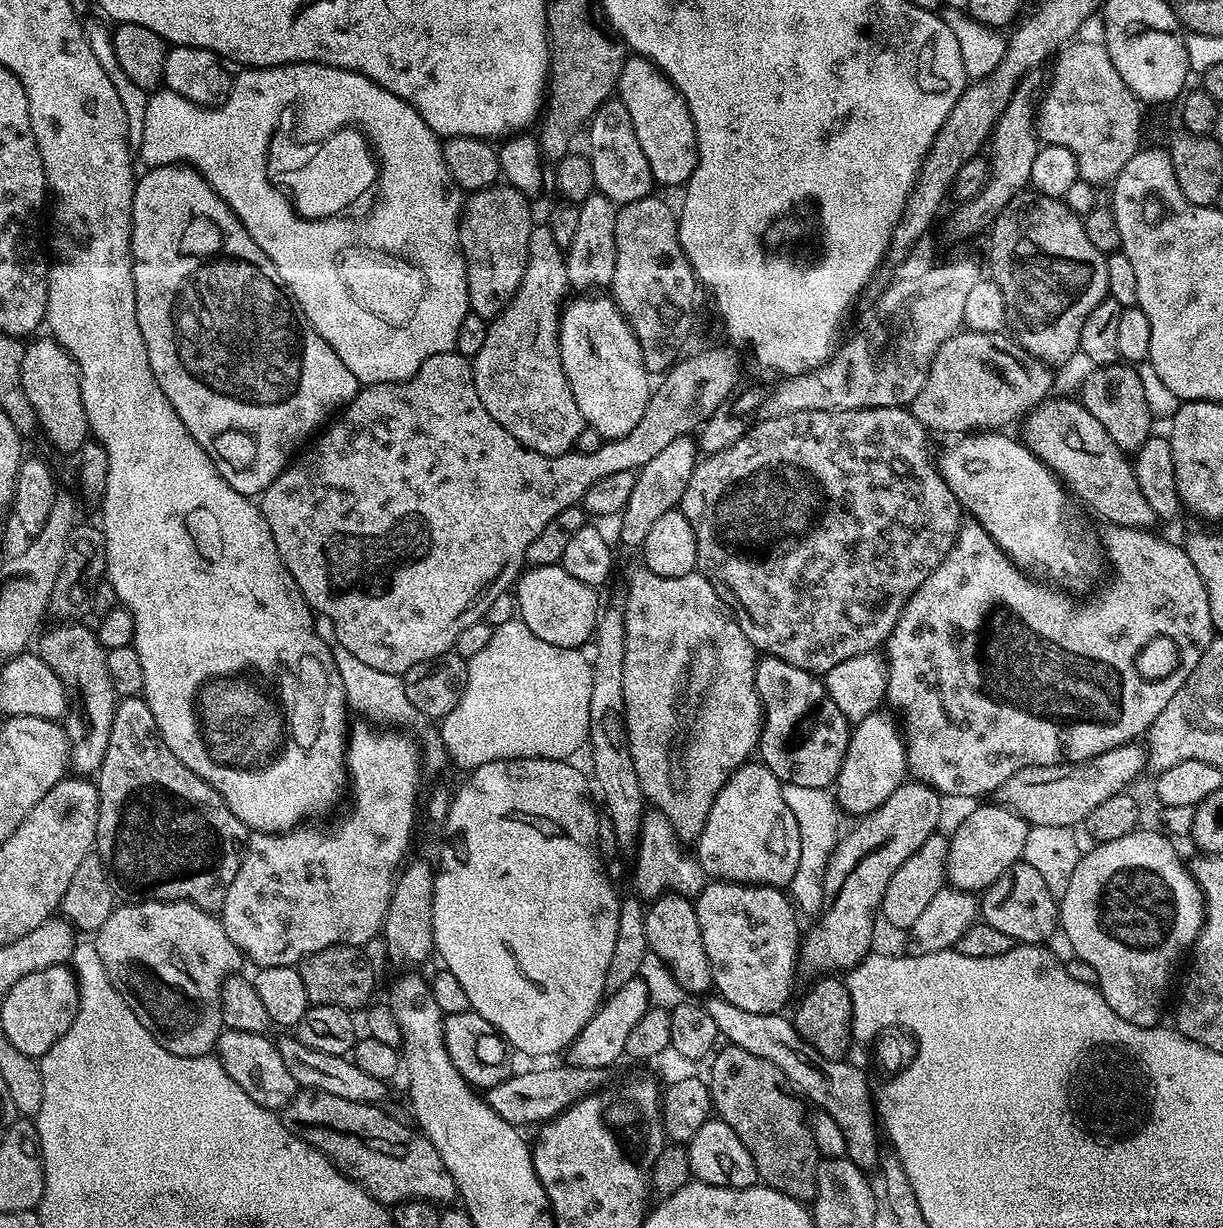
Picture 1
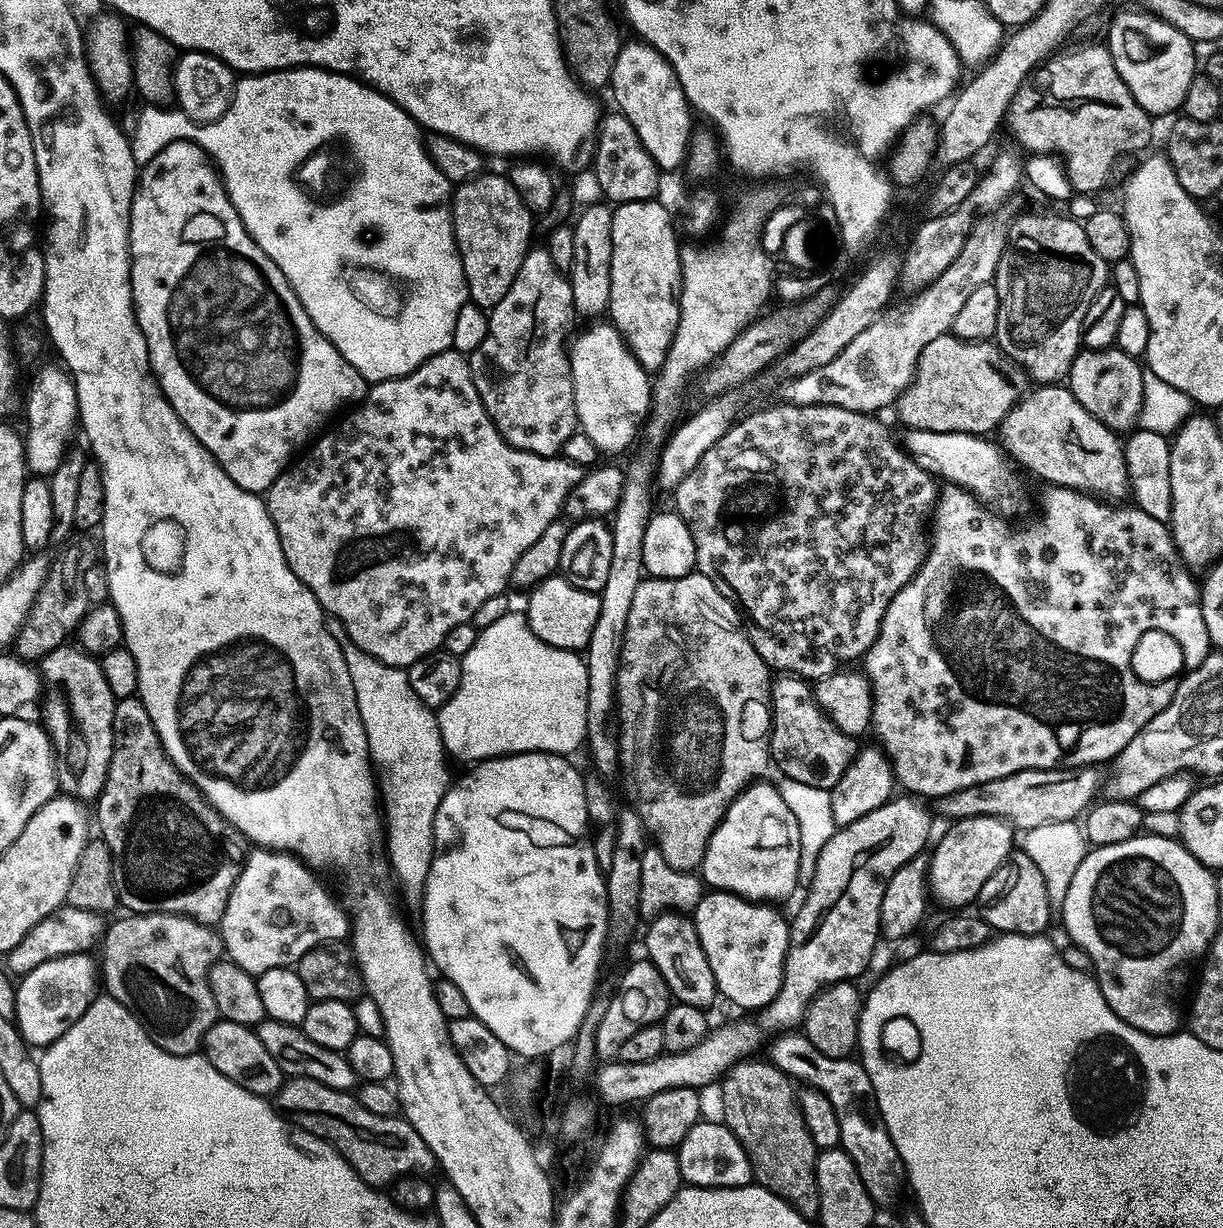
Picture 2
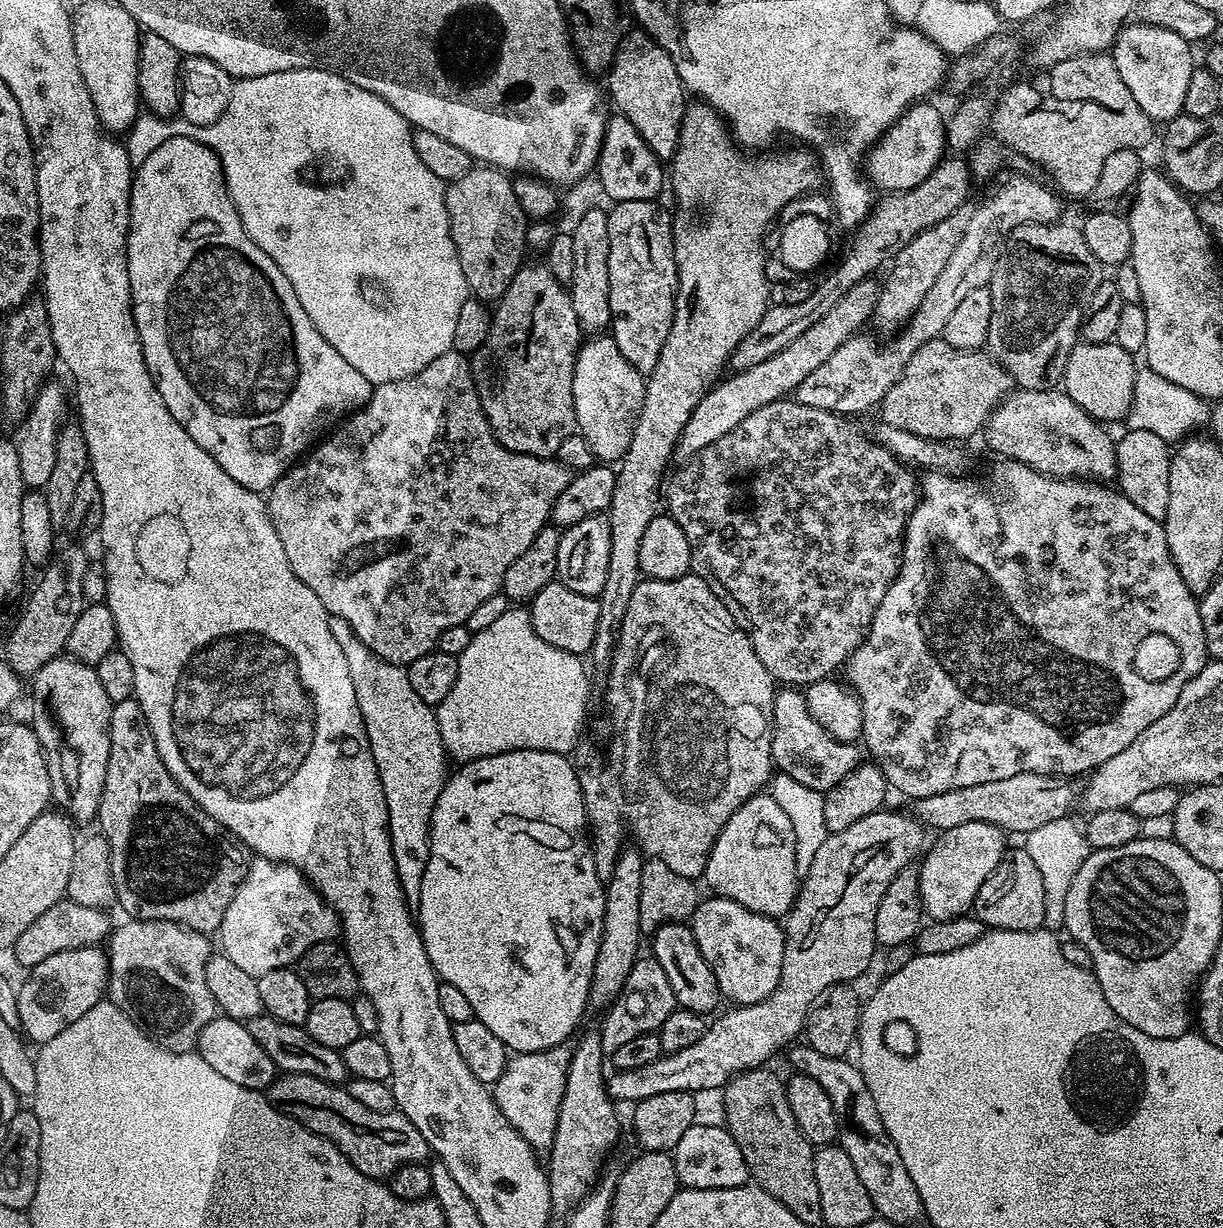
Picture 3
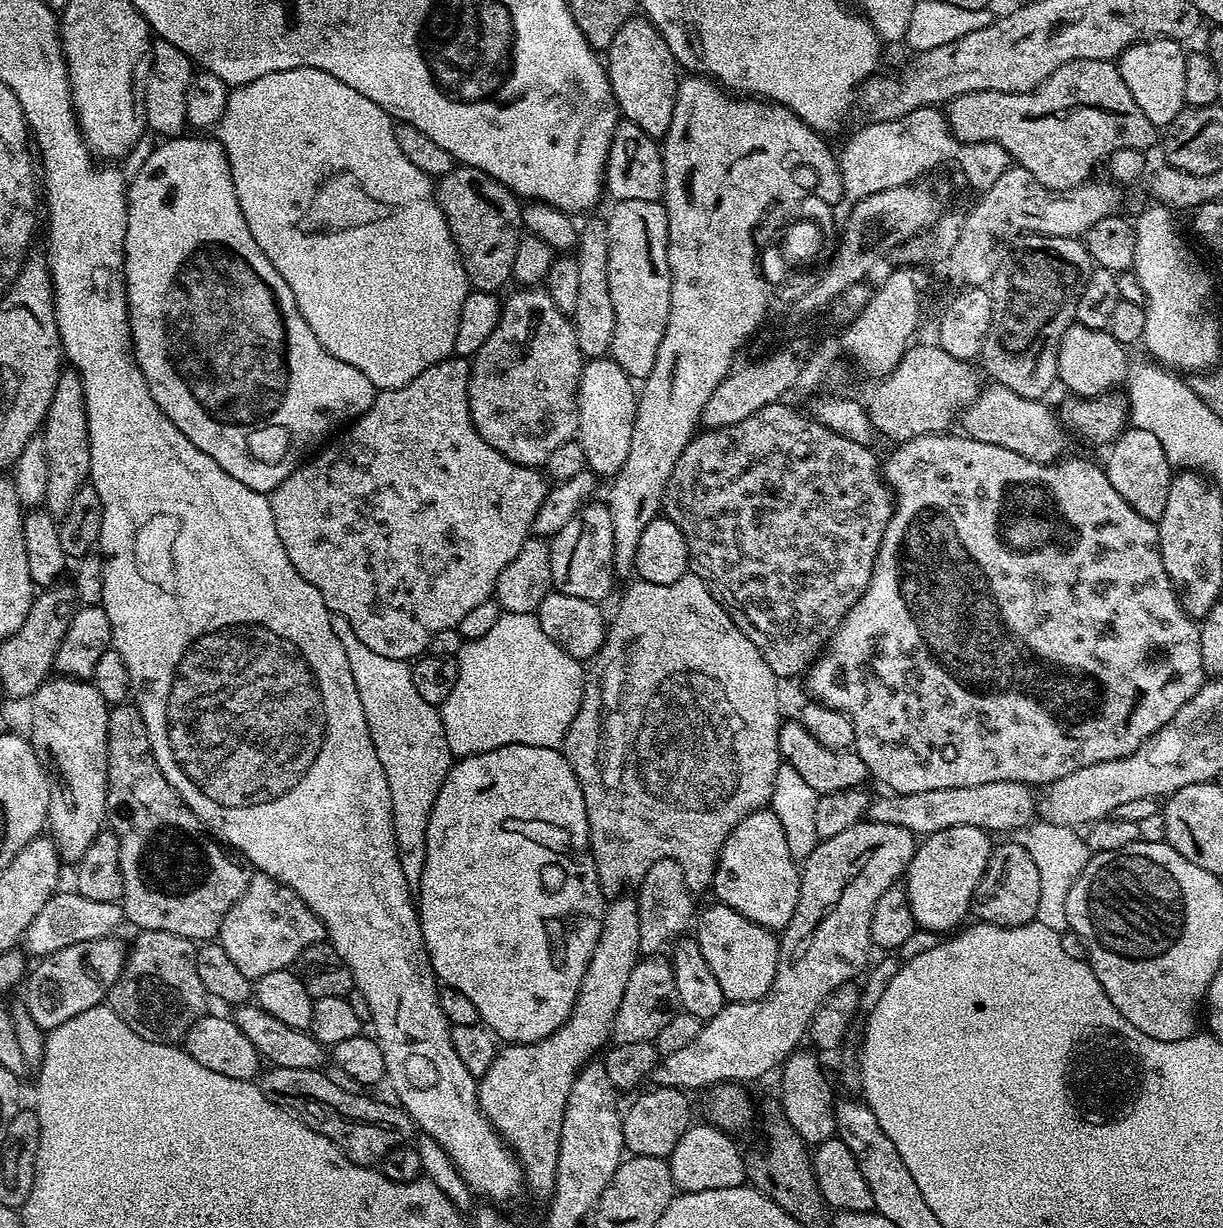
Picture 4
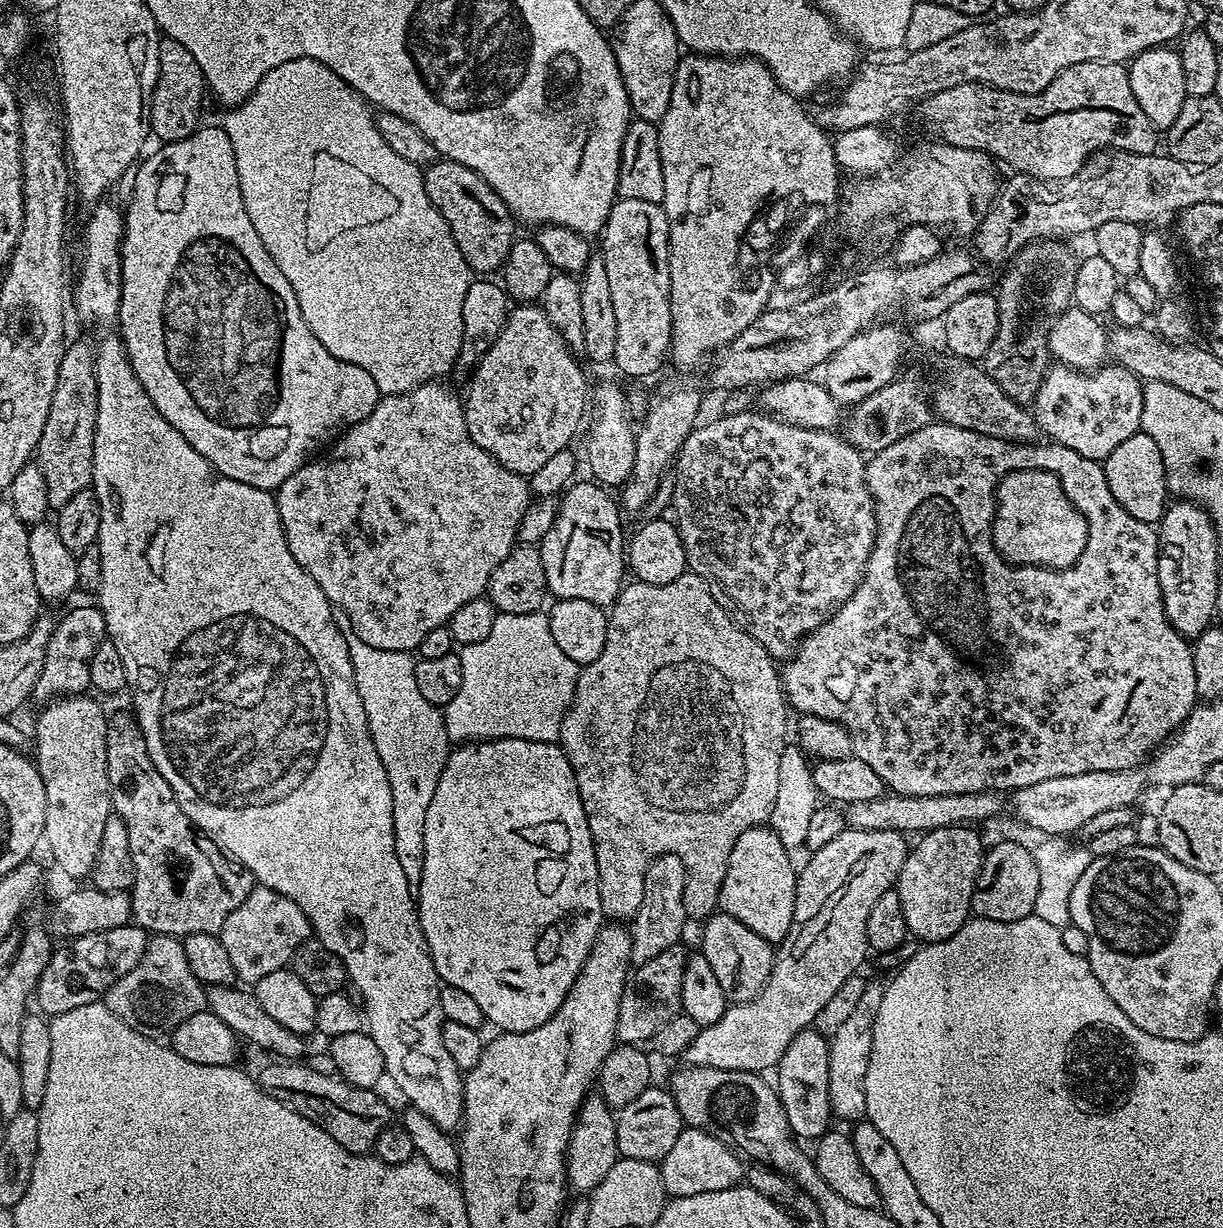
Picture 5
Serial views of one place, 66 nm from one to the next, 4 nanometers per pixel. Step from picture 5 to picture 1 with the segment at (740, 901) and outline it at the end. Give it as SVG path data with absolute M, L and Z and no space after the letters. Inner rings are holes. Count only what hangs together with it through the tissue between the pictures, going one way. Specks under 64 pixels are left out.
M762 762L743 764L732 773L714 798L706 826L694 844L694 855L703 866L705 877L781 890L791 885L802 854L802 838L790 806L782 798L781 787L780 779Z

